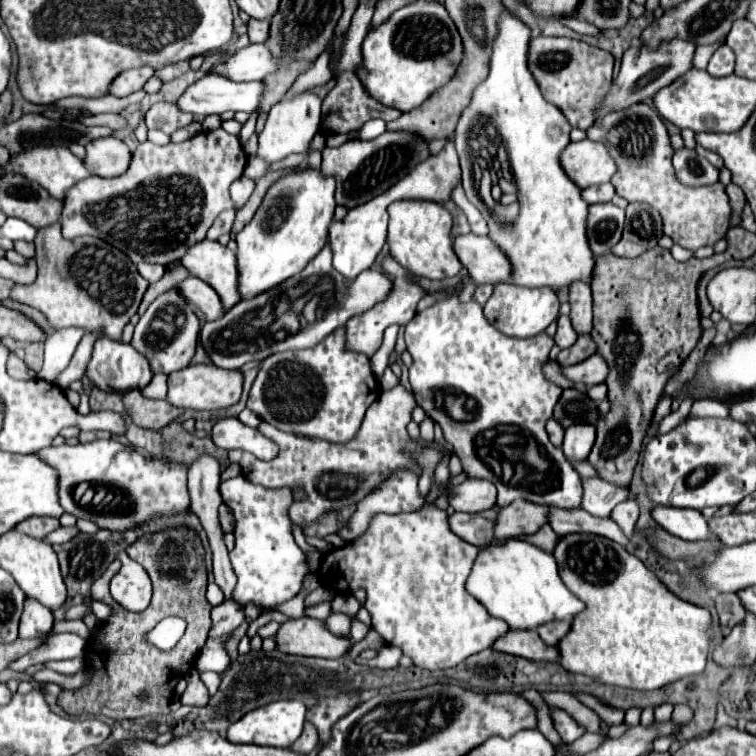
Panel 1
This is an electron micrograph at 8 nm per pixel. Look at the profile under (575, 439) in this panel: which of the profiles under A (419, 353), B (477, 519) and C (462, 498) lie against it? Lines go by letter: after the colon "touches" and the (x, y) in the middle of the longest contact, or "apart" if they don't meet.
A: touches (565, 456)
B: apart
C: apart

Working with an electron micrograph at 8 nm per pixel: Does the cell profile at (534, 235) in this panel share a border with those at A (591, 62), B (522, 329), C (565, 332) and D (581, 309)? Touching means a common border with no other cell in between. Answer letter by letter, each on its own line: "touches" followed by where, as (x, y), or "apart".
A: touches (540, 91)
B: touches (535, 287)
C: apart
D: touches (575, 282)

